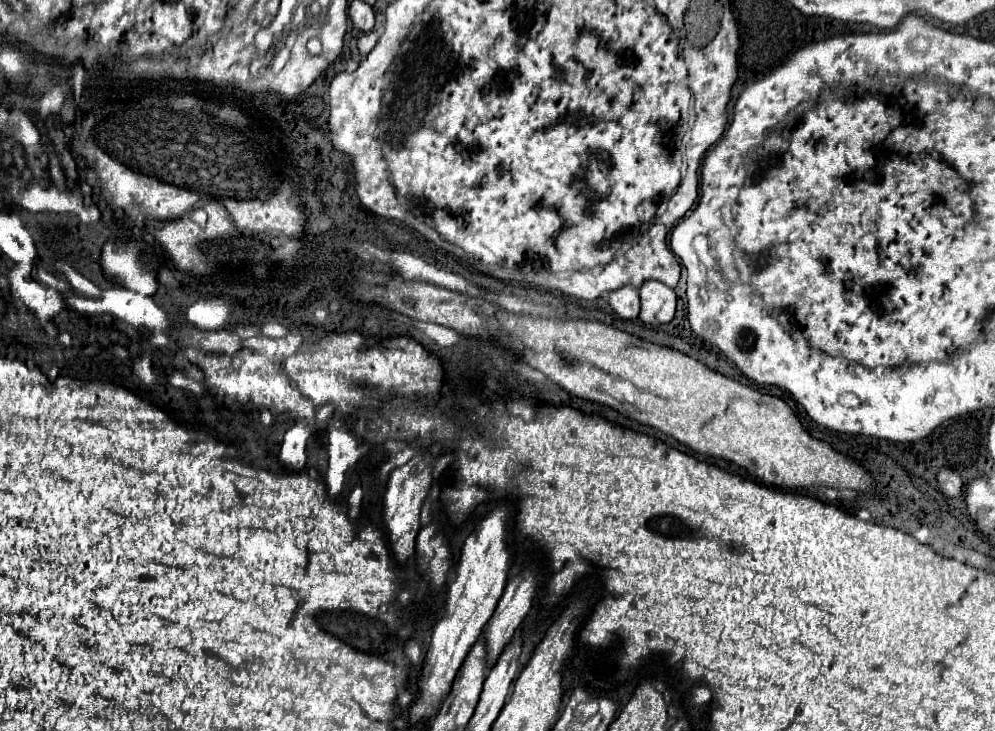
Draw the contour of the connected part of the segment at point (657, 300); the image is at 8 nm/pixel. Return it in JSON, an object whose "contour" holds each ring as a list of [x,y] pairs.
{"contour":[[[646,280],[640,286],[640,320],[650,326],[668,324],[674,318],[676,312],[676,292],[662,282]]]}

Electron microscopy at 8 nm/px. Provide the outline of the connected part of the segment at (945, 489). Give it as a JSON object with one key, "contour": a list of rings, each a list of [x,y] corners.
{"contour":[[[942,468],[938,472],[938,488],[946,498],[952,498],[952,500],[960,498],[964,494],[960,474],[956,470],[950,470],[950,468]]]}

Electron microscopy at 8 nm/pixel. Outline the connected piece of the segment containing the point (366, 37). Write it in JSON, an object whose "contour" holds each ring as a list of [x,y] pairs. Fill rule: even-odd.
{"contour":[[[372,30],[372,32],[366,32],[366,34],[362,34],[360,36],[360,40],[358,40],[358,50],[360,50],[360,56],[364,58],[374,46],[376,46],[376,42],[378,42],[378,34]]]}

